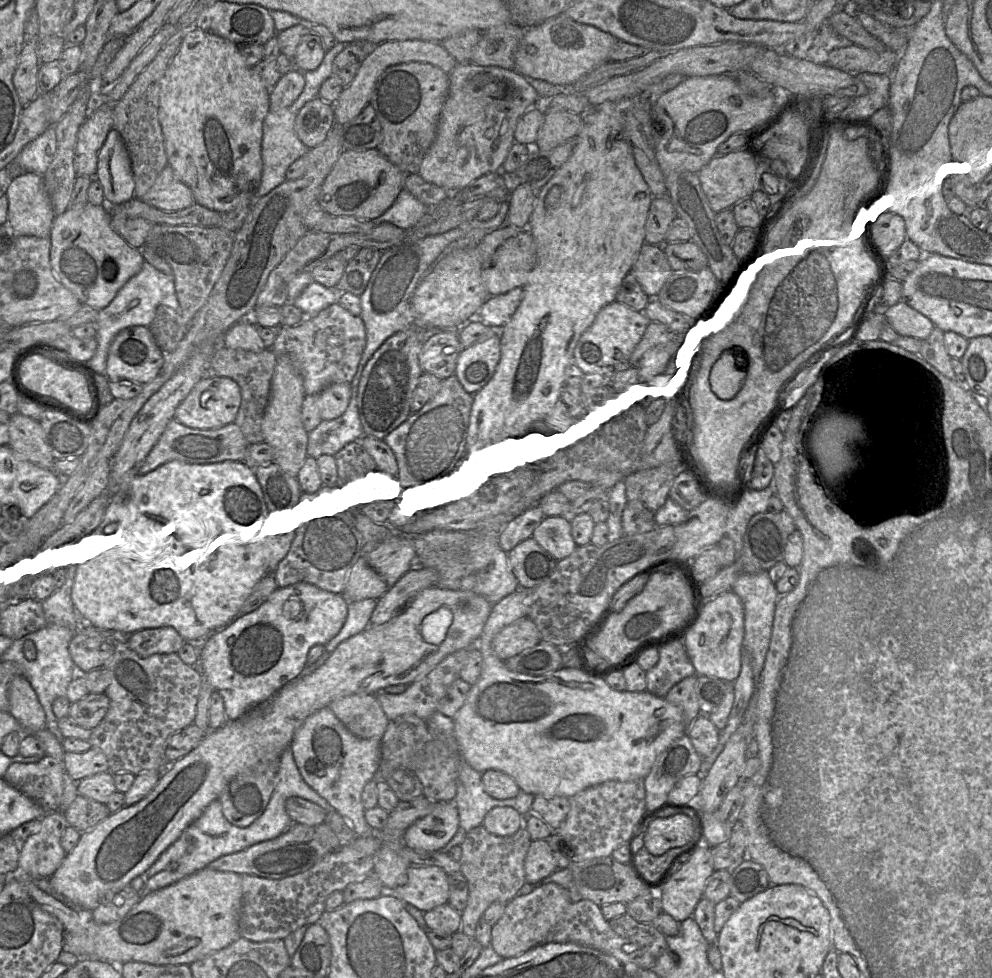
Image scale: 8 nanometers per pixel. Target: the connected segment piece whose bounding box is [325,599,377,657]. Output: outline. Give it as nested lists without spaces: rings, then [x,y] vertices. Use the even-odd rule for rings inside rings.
[[[375,599],[348,602],[347,618],[343,627],[335,637],[325,644],[328,657],[341,642],[360,633],[370,625],[370,618],[376,602]]]

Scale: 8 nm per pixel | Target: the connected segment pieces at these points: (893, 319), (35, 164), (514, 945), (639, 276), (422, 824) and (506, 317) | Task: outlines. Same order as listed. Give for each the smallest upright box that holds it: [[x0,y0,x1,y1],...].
[[883,301,935,340],[14,125,57,175],[491,883,570,959],[630,243,673,299],[402,802,459,851],[473,287,523,332]]

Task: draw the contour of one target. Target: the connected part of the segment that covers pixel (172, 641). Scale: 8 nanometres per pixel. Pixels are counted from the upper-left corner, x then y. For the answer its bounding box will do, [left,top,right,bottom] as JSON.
[125,626,185,658]

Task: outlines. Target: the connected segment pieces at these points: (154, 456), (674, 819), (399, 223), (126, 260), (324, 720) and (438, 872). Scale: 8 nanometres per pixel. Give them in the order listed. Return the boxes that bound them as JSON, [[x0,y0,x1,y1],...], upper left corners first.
[[137,419,250,475],[644,813,692,855],[373,189,430,230],[50,205,145,311],[291,707,381,837],[385,866,448,912]]

